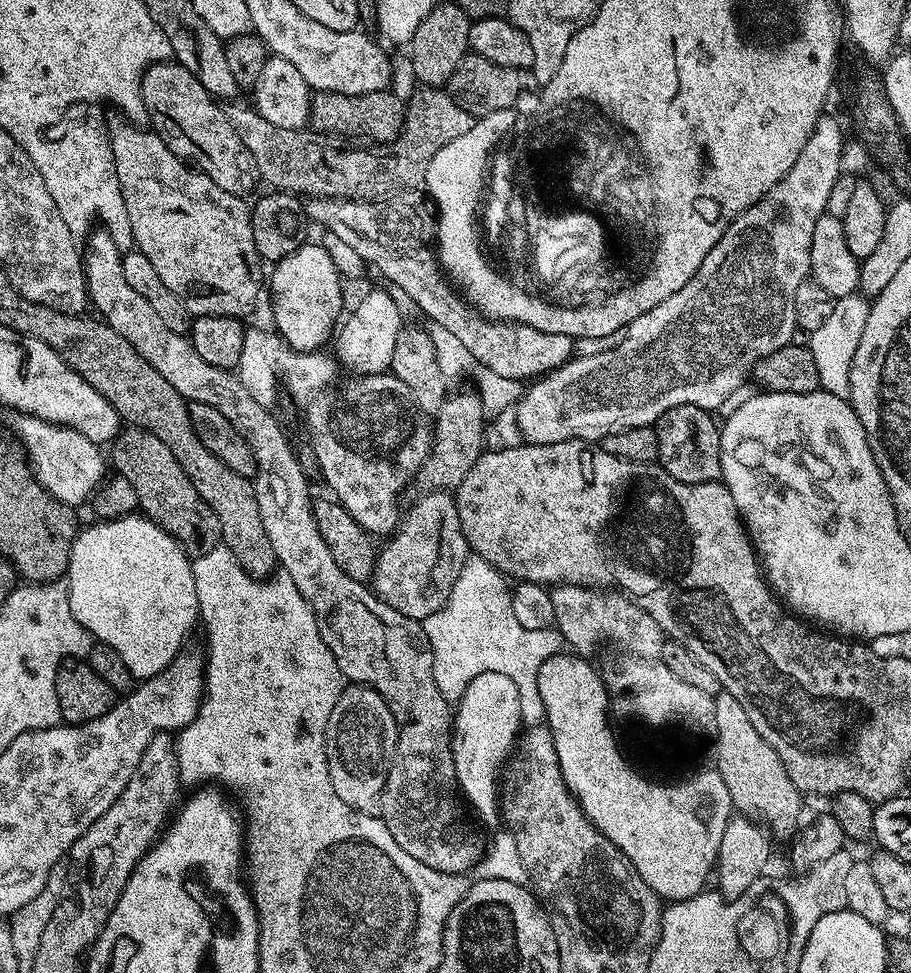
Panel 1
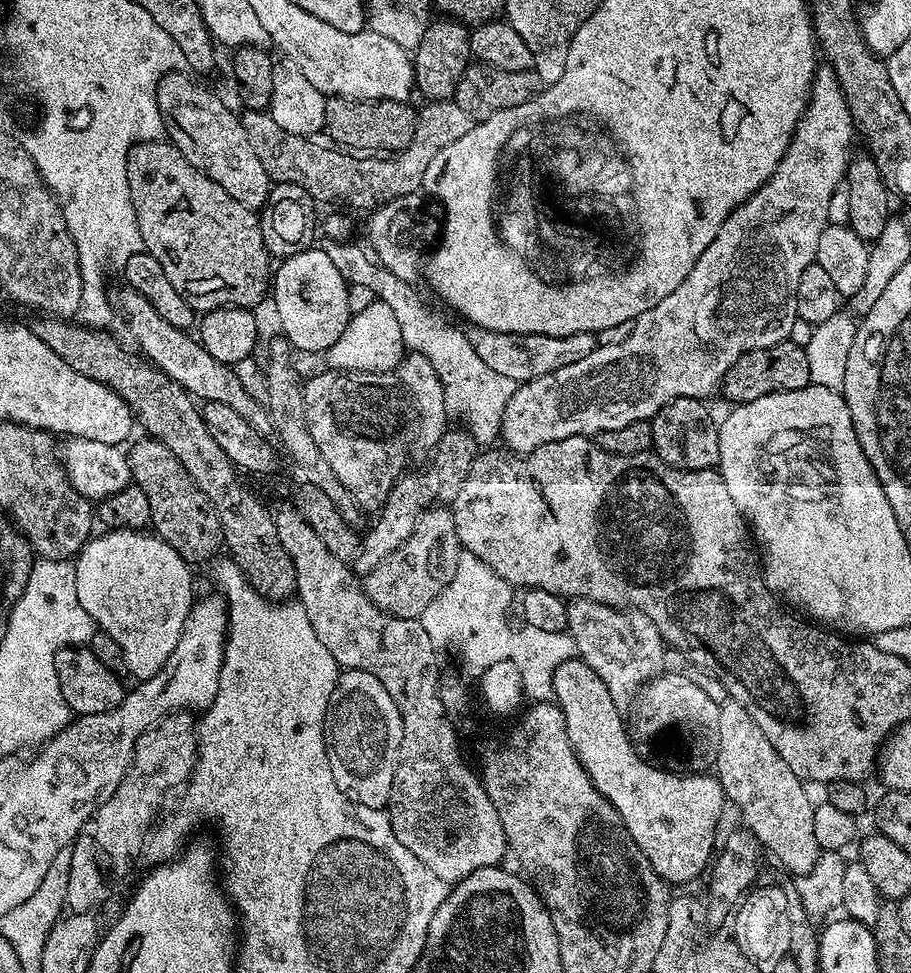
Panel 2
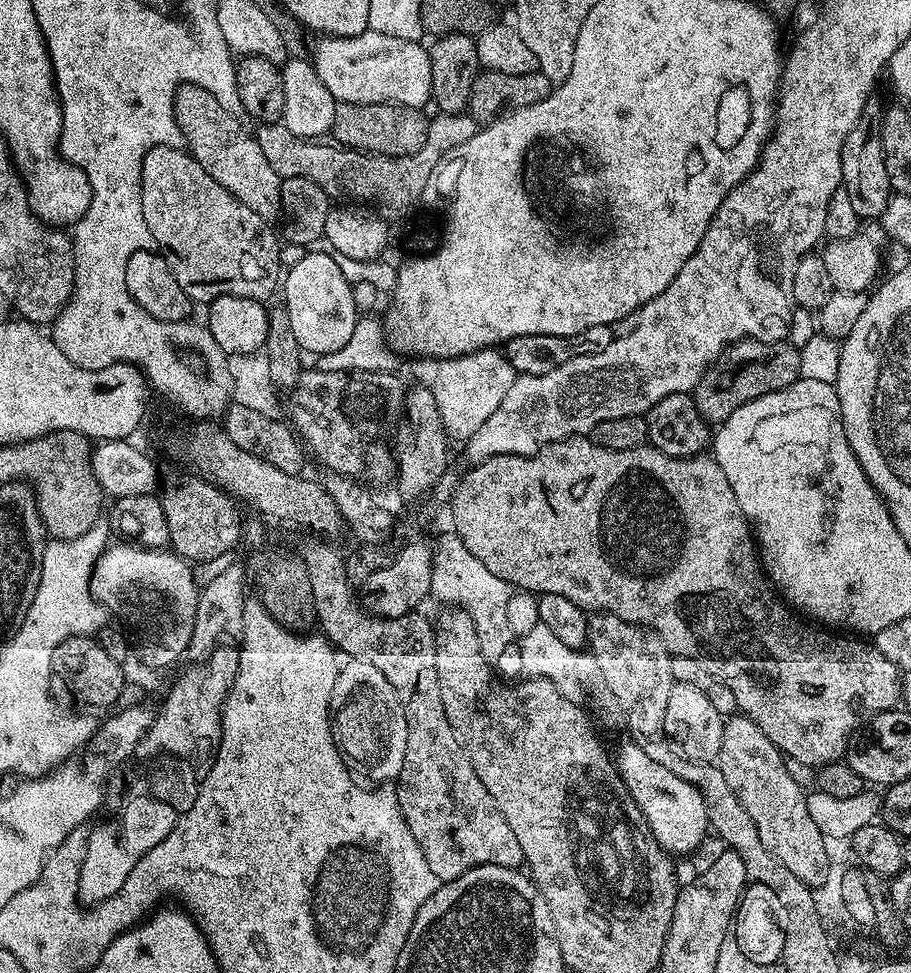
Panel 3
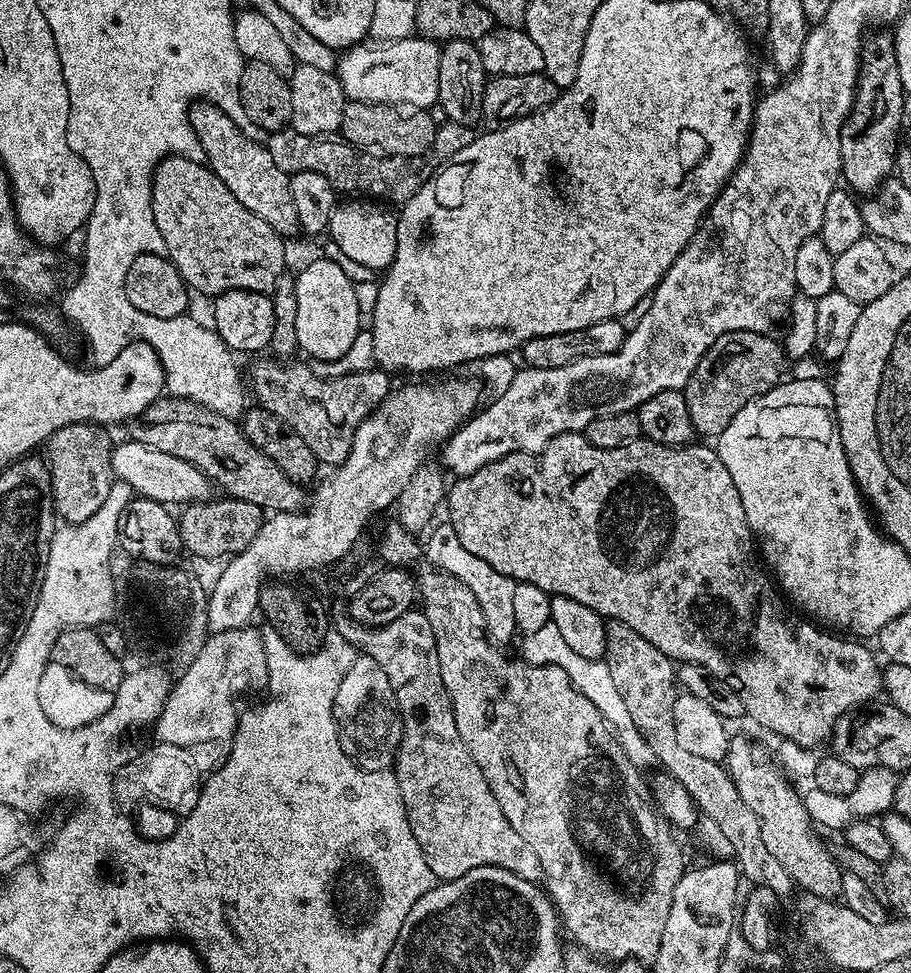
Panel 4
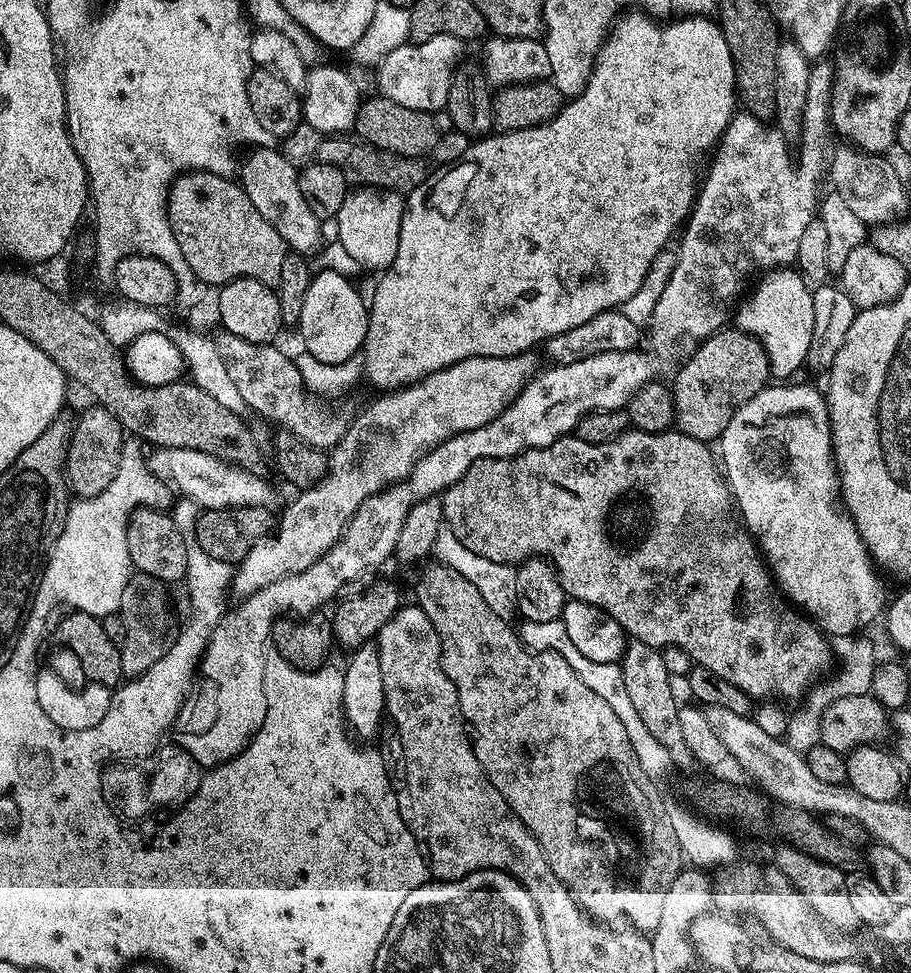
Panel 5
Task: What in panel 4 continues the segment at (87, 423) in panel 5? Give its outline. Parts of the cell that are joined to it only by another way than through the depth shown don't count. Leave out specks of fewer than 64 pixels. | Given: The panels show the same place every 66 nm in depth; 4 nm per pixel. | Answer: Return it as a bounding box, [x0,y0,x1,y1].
[46,424,114,524]

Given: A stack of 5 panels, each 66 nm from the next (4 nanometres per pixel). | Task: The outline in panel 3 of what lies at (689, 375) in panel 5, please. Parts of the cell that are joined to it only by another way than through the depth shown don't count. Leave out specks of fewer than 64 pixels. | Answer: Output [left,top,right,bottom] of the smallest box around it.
[692,337,800,426]

